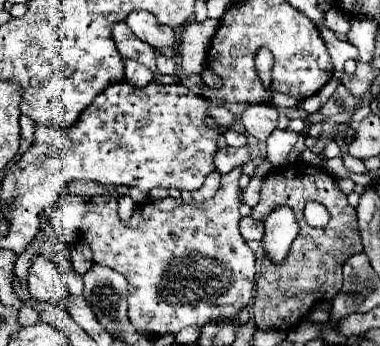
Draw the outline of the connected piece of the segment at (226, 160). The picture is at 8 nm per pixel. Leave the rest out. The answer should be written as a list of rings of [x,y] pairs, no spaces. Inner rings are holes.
[[[224,146],[224,148],[218,148],[216,150],[216,154],[214,154],[214,166],[216,166],[216,172],[226,174],[234,166],[246,164],[248,158],[250,158],[250,148],[248,146],[242,146],[242,148]]]

